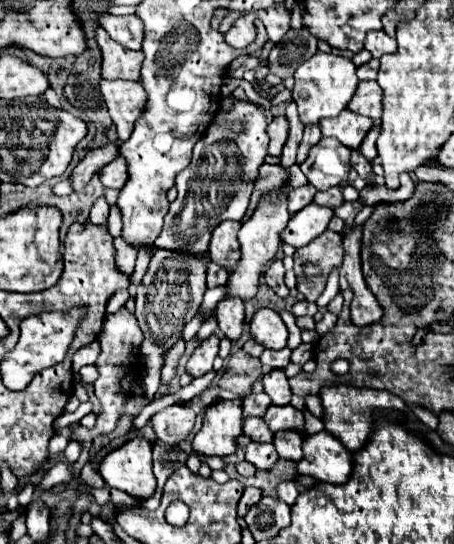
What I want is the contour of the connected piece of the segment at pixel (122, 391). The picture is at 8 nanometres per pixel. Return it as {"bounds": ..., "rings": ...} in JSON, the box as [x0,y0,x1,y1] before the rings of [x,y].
{"bounds":[72,307,142,471],"rings":[[[122,307],[118,313],[106,315],[98,341],[100,341],[100,345],[102,345],[100,357],[98,357],[98,361],[96,361],[96,367],[100,369],[100,377],[96,379],[94,389],[96,389],[96,395],[98,395],[98,399],[100,399],[100,405],[102,405],[104,413],[98,417],[94,429],[84,429],[84,427],[80,427],[80,425],[74,425],[74,435],[72,435],[72,439],[80,441],[80,445],[84,447],[82,453],[80,453],[80,459],[74,463],[74,469],[76,469],[76,471],[80,471],[80,469],[86,465],[86,461],[88,461],[88,451],[92,449],[94,437],[98,437],[98,435],[102,435],[102,433],[110,433],[110,431],[116,427],[120,415],[124,413],[126,401],[128,401],[130,395],[132,395],[132,393],[130,393],[130,391],[132,391],[132,381],[136,379],[136,369],[132,367],[134,357],[132,357],[132,353],[130,353],[130,347],[142,343],[142,331],[138,329],[136,317],[130,315],[126,307]]]}

